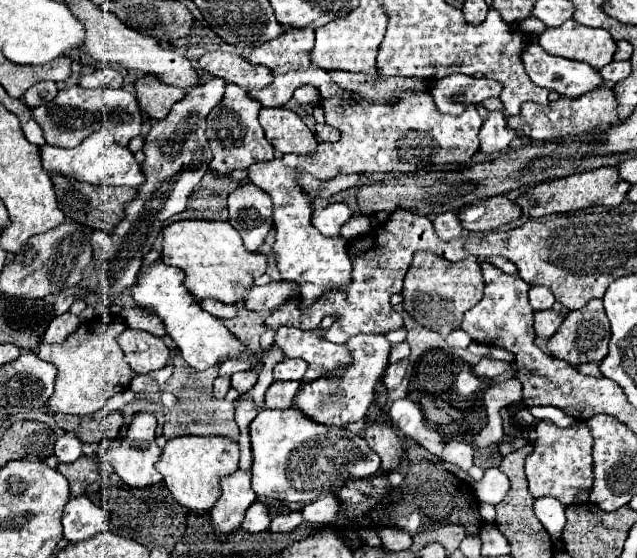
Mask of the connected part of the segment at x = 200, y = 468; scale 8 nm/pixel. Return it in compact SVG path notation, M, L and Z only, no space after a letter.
M175 437L167 441L155 467L163 475L165 485L177 503L197 513L205 513L221 497L219 477L235 473L239 469L239 443L227 437Z

